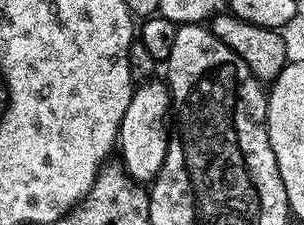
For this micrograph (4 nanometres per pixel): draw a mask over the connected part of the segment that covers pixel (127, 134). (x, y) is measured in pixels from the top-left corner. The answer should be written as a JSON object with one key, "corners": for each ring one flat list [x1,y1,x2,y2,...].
{"corners":[[155,78,148,84,137,85,128,102,124,122,118,131,117,151,122,151,120,163,136,182,152,182,158,177,158,171,164,166,166,141,168,139,167,119,171,111,170,90,161,79]]}

